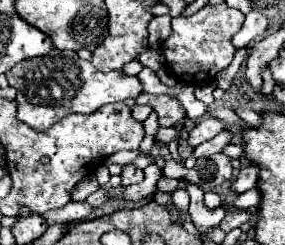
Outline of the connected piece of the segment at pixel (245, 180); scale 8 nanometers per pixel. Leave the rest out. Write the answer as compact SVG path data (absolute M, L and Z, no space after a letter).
M247 165L247 167L239 169L235 181L231 183L231 191L239 195L239 193L253 189L257 185L257 177L259 177L259 169L255 165Z

